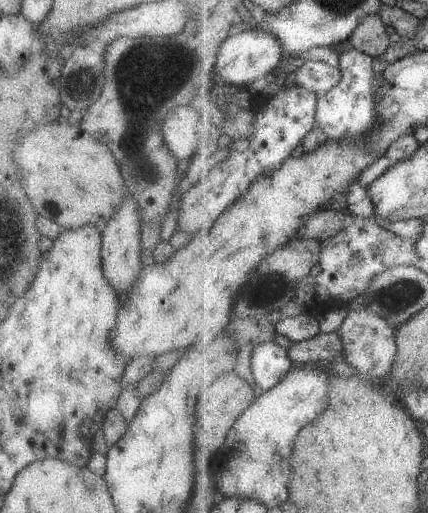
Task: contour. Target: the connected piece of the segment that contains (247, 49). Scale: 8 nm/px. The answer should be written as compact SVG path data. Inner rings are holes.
M243 31L230 35L221 46L219 60L216 64L217 73L236 88L236 86L256 86L261 77L273 72L285 55L282 55L282 40L274 34L262 31ZM279 40L279 41L278 41Z

